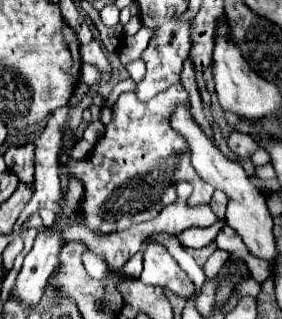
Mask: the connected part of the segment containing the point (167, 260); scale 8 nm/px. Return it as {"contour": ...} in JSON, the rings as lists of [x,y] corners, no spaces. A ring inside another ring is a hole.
{"contour":[[[151,243],[145,251],[143,273],[139,279],[149,285],[169,289],[183,299],[189,299],[195,293],[195,285],[187,277],[187,273],[179,267],[179,263],[169,255],[165,247],[159,247],[155,243]]]}

